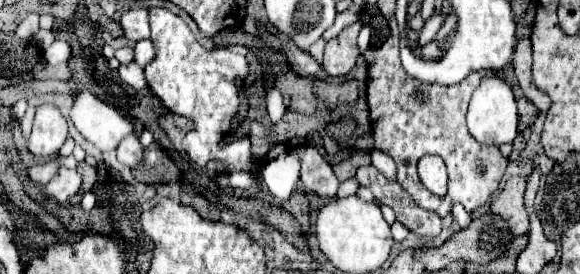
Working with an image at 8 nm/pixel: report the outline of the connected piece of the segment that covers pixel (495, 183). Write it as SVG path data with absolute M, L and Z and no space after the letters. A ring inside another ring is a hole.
M398 28L390 30L386 42L378 48L370 48L364 58L374 60L368 66L368 104L370 120L374 122L374 148L390 154L398 168L398 182L414 198L414 202L426 210L436 212L440 218L450 214L452 202L460 202L466 212L484 206L498 190L508 158L504 158L498 146L484 146L472 138L466 128L466 108L472 92L478 88L482 74L470 74L466 80L454 86L424 84L406 74L398 54ZM424 154L438 154L448 168L448 196L438 198L428 192L416 172L416 164Z

